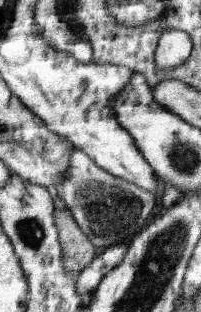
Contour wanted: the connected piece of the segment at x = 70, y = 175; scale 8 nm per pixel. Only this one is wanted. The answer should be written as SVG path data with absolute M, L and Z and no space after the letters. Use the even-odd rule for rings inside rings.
M73 146L69 165L71 168L63 172L63 180L55 184L52 192L65 201L82 232L87 234L100 250L133 237L147 225L149 217L153 215L153 209L157 207L157 195L151 190L145 190L125 178L107 172L78 146Z

